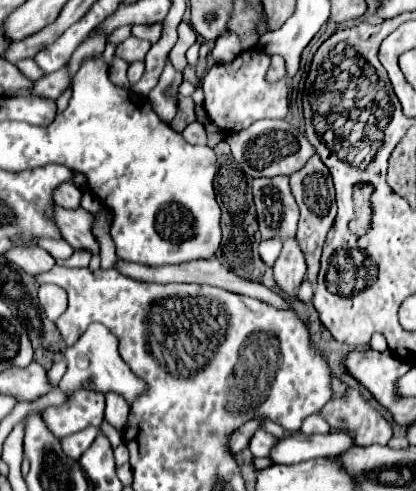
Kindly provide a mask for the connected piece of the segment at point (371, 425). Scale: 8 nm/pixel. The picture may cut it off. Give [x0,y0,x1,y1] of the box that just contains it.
[320,388,392,446]

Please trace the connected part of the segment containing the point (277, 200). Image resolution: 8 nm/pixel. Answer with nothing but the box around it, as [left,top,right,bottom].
[252,176,298,240]

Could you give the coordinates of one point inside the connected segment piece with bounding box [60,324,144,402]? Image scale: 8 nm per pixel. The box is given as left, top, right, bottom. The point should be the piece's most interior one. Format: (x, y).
(93, 362)

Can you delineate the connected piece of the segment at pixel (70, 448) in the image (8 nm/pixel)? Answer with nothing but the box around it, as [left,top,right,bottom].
[60,428,100,460]

